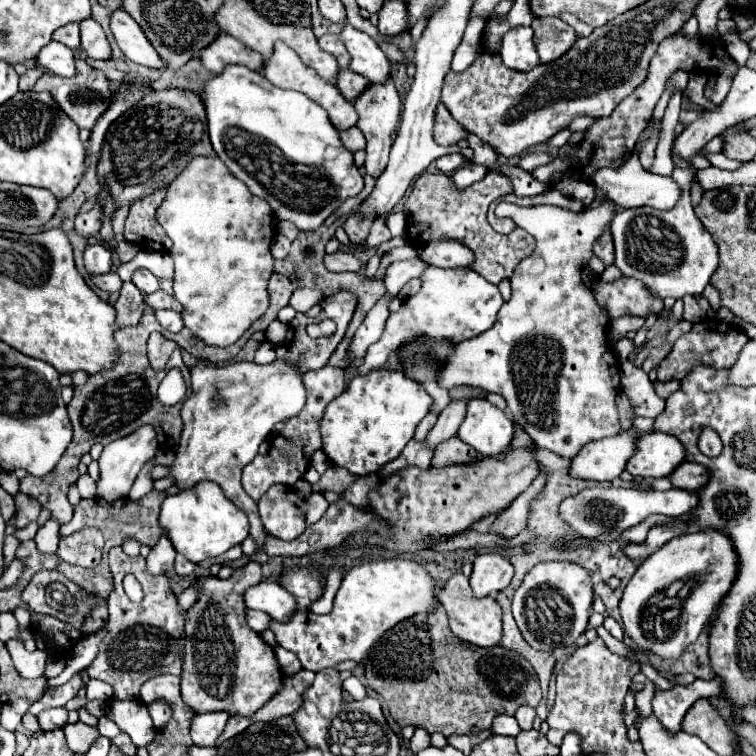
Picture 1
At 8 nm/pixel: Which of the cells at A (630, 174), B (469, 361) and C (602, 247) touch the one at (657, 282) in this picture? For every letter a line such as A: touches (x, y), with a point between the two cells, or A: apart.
A: touches (658, 208)
B: touches (612, 219)
C: touches (613, 246)

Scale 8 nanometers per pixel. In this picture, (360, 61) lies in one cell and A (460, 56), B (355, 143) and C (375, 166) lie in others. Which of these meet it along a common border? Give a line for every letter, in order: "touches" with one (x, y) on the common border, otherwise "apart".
A: apart
B: apart
C: touches (381, 81)

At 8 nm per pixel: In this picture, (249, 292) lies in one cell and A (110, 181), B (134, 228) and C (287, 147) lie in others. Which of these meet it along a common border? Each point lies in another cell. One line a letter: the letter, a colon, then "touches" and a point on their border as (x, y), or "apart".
A: touches (185, 165)
B: touches (160, 224)
C: touches (246, 184)

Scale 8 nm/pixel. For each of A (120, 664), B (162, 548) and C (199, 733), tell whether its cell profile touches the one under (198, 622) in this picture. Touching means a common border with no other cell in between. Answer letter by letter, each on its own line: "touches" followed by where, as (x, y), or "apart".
A: touches (184, 642)
B: apart
C: touches (214, 711)

